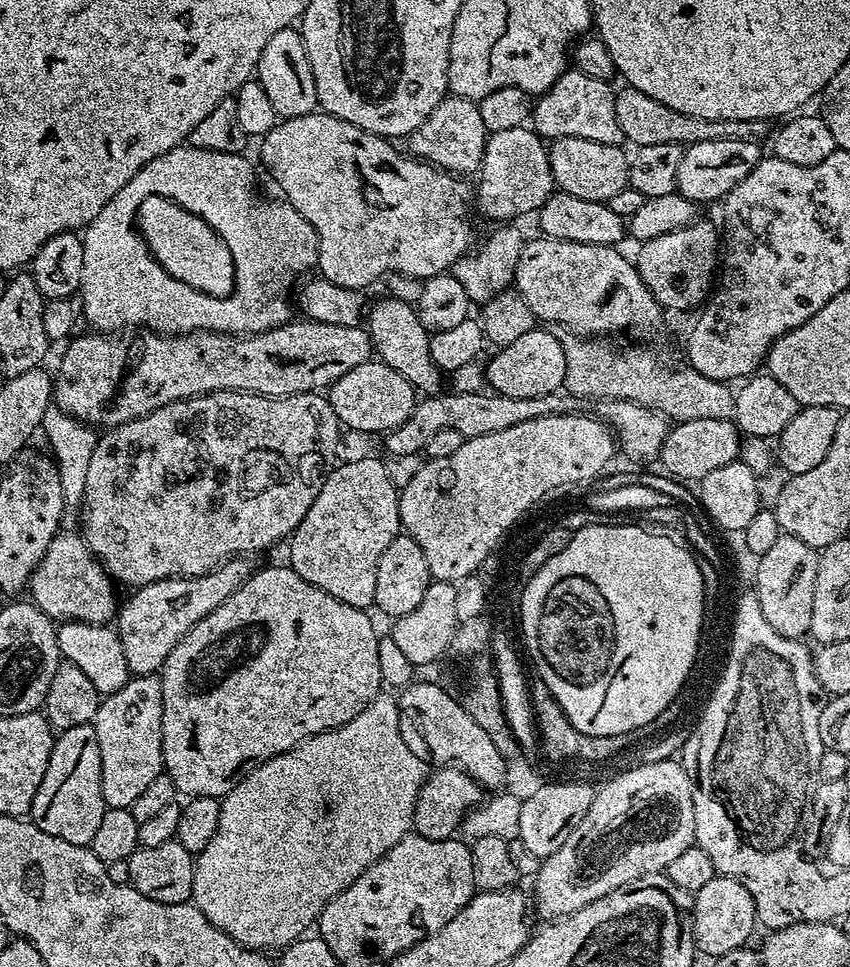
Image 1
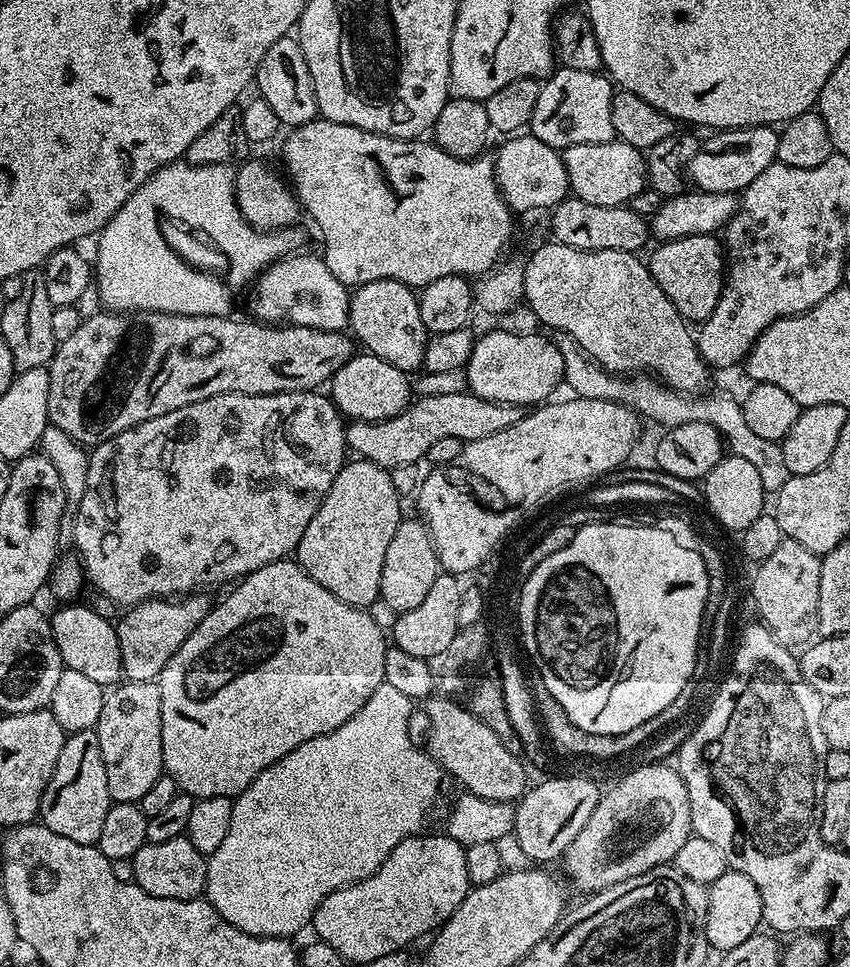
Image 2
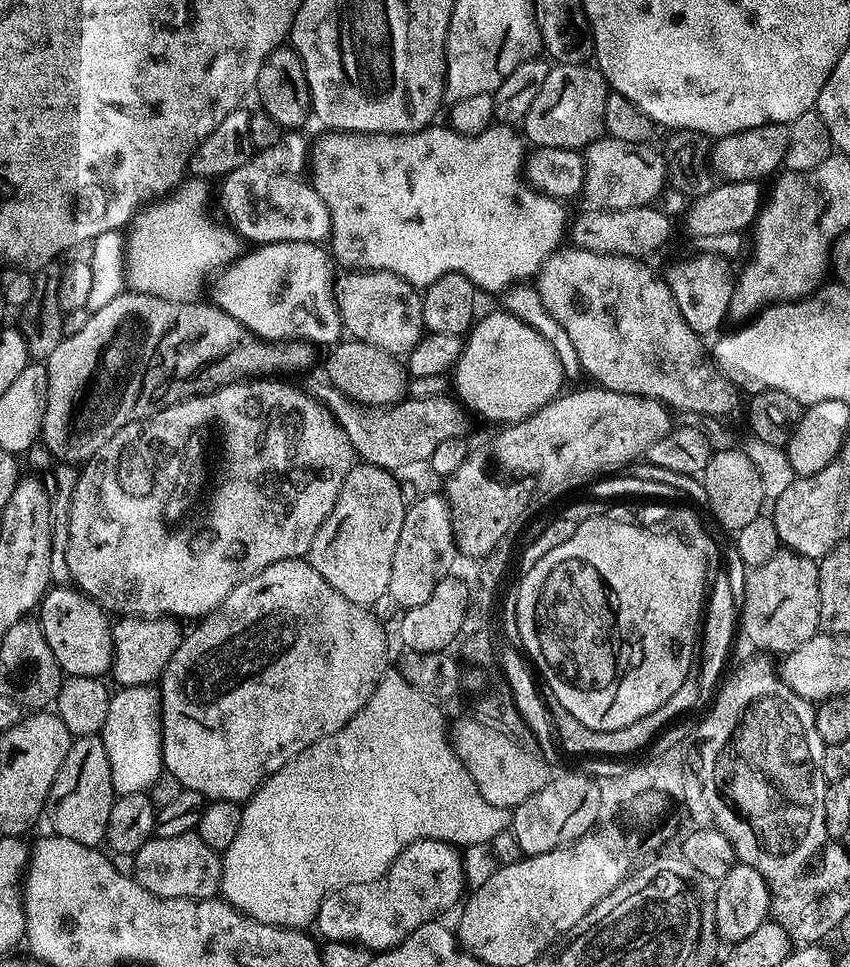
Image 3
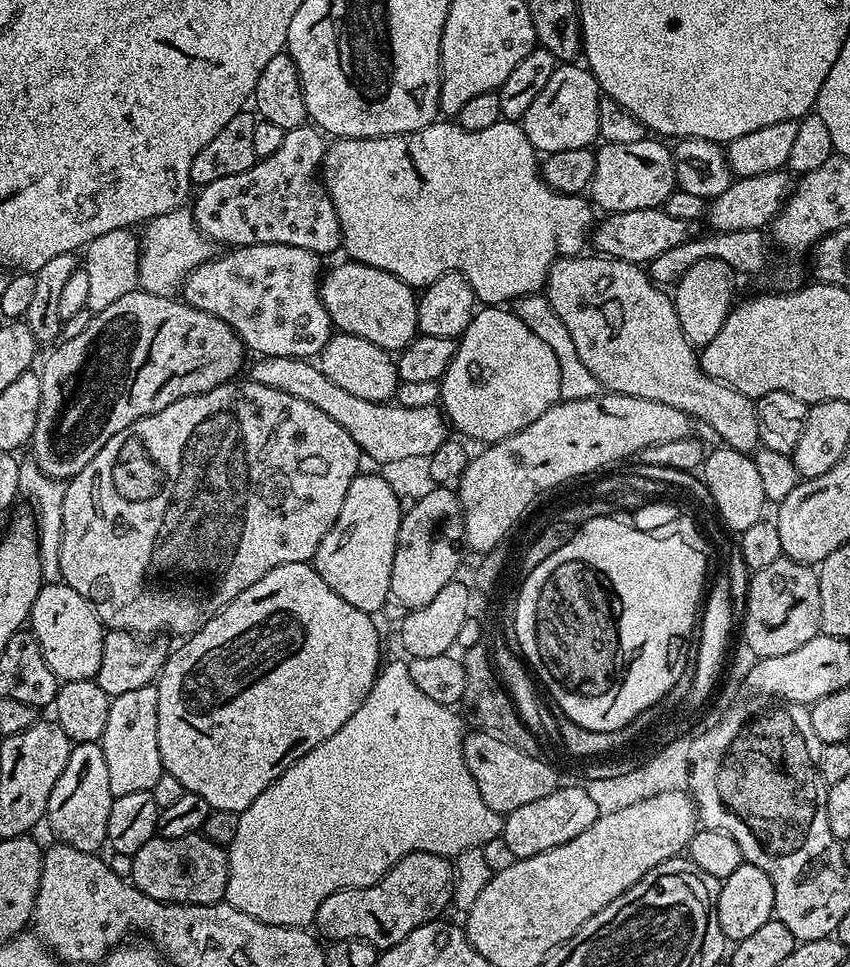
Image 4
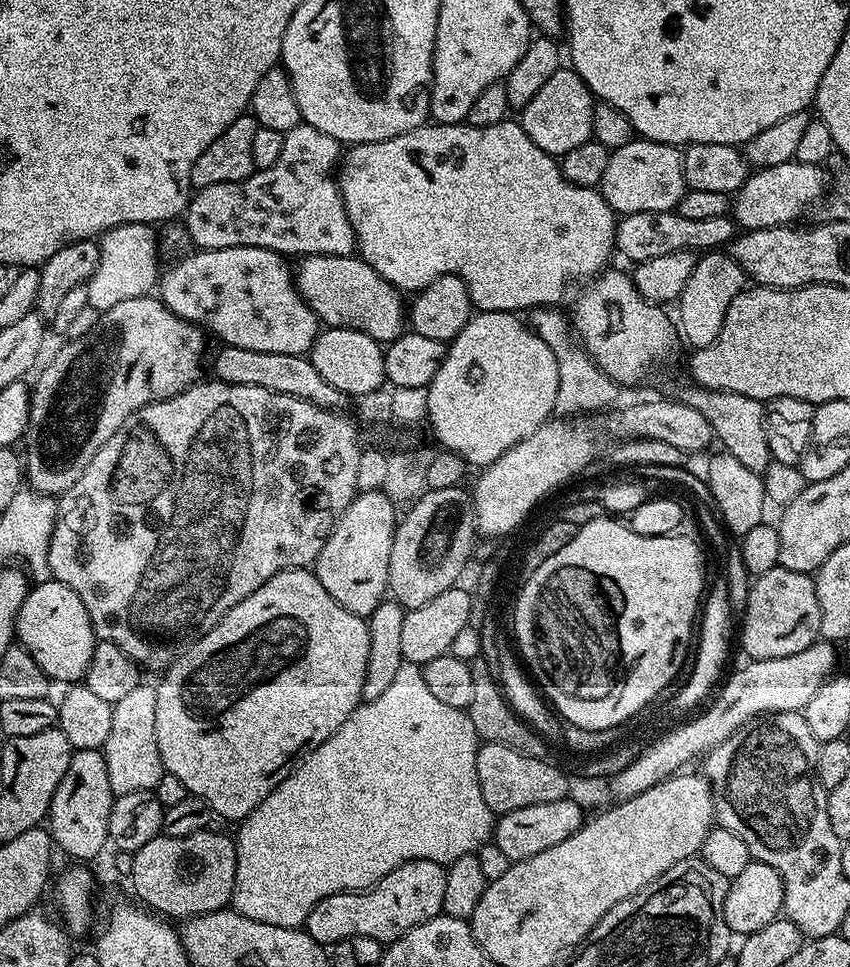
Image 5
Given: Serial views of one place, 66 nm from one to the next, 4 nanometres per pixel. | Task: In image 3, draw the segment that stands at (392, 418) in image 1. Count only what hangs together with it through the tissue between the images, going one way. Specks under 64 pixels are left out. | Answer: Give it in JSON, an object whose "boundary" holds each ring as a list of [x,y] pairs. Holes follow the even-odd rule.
{"boundary":[[[351,338],[337,343],[329,352],[332,353],[328,356],[328,383],[342,390],[342,394],[346,394],[356,404],[366,404],[369,408],[387,408],[405,399],[410,377],[405,365],[397,357],[378,350],[378,346]]]}

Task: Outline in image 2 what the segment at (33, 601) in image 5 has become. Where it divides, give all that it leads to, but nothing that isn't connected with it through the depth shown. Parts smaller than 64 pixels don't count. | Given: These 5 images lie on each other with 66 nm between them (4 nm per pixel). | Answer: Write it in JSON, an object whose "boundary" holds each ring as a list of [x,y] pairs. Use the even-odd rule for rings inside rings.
{"boundary":[[[65,603],[56,613],[51,613],[52,637],[60,651],[60,658],[65,668],[78,670],[78,674],[86,674],[86,678],[94,682],[105,686],[119,685],[124,676],[124,667],[116,624],[108,621],[102,613],[80,603]]]}

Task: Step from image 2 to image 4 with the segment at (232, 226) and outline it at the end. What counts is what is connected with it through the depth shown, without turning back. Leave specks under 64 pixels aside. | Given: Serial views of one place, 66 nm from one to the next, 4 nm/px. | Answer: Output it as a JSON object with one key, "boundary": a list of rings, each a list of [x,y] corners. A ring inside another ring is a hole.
{"boundary":[[[181,206],[175,212],[155,216],[147,221],[144,230],[139,249],[139,283],[145,292],[171,297],[175,293],[172,291],[183,285],[185,276],[213,255],[213,245],[197,228],[196,220],[187,207]]]}

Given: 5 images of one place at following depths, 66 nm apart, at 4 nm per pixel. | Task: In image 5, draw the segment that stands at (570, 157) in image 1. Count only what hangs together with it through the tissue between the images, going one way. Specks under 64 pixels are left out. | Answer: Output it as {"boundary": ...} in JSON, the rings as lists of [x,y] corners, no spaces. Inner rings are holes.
{"boundary":[[[629,138],[626,146],[618,146],[607,153],[598,191],[603,194],[613,213],[620,216],[679,209],[680,199],[686,191],[681,149],[674,144]]]}

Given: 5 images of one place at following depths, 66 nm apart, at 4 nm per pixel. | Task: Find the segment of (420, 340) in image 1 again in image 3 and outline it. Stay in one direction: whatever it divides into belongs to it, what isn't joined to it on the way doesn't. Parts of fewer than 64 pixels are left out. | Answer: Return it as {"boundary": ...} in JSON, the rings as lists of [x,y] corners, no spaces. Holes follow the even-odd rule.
{"boundary":[[[348,270],[343,274],[345,276],[335,281],[334,287],[344,332],[351,339],[378,346],[378,350],[391,356],[407,357],[426,332],[422,318],[422,296],[417,285],[389,272]]]}

